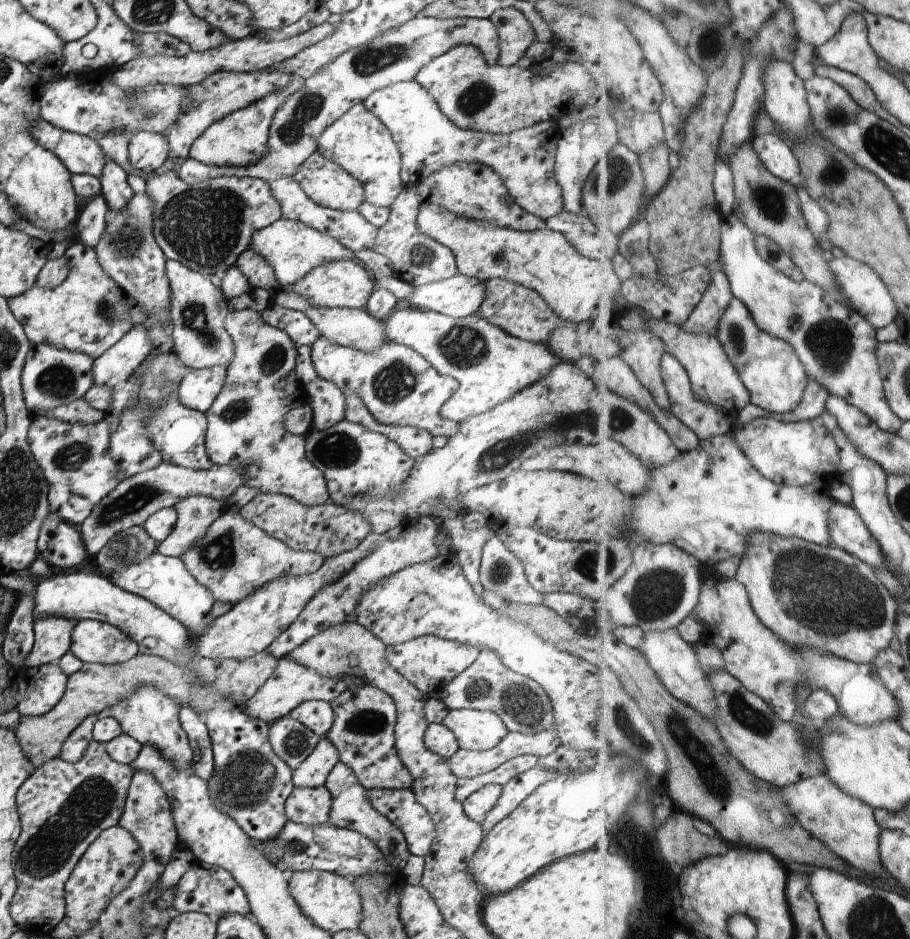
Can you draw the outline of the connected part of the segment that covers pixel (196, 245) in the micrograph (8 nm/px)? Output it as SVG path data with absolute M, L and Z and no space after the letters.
M122 129L100 133L96 142L101 146L103 153L109 159L118 163L128 174L134 174L147 182L146 192L149 199L153 200L155 209L153 212L153 233L157 245L168 259L181 262L186 268L199 272L205 277L216 274L222 277L230 268L235 266L238 257L246 249L250 248L255 232L270 226L273 222L282 218L282 209L273 195L271 186L265 180L252 177L228 177L219 176L206 180L196 181L193 185L186 184L180 177L180 171L169 171L161 176L151 176L132 169L129 163L128 141Z

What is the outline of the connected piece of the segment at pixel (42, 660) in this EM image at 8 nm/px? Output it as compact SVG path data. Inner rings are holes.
M47 616L35 619L33 622L34 642L29 655L23 662L24 667L42 666L48 663L57 663L65 652L71 650L72 631L76 628L78 620L65 616Z

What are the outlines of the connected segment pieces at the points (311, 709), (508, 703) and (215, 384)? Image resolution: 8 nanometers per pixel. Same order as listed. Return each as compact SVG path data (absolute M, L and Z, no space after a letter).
M312 699L298 705L290 716L322 737L333 725L334 711L328 701Z
M490 649L479 651L478 658L455 676L441 692L440 700L449 709L488 709L495 712L508 731L537 733L555 726L555 714L544 689L526 675L508 668Z
M220 365L201 369L188 368L177 388L180 402L205 413L220 394L226 373L227 368Z

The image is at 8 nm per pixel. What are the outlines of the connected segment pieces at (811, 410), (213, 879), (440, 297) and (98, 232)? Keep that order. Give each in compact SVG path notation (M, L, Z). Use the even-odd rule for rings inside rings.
M811 380L803 403L794 411L783 413L783 418L791 422L820 420L827 411L827 400L832 393L821 382Z
M194 860L188 872L185 872L179 880L173 908L176 910L176 914L189 913L190 911L204 913L214 922L218 922L224 915L251 917L249 900L236 879L222 867L204 864L198 860Z
M458 273L443 281L415 287L407 299L410 298L414 308L461 319L476 314L486 294L483 281Z
M102 194L92 197L90 202L82 208L78 218L75 240L94 248L106 228L106 212L109 206Z

